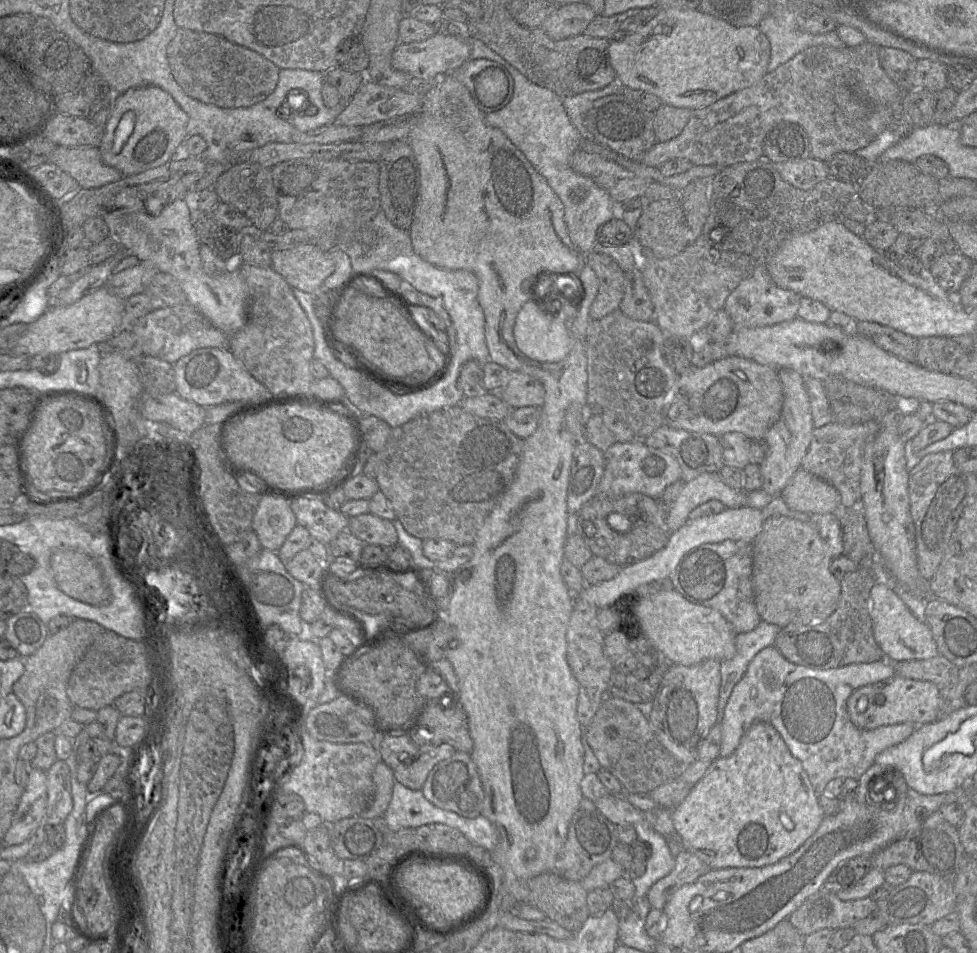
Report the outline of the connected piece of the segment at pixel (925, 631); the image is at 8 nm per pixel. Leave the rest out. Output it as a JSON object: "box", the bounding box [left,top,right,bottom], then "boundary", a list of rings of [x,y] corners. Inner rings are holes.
{"box":[870,583,939,661],"boundary":[[[876,583],[871,590],[870,615],[873,622],[874,637],[884,657],[892,661],[913,661],[931,659],[939,655],[927,622],[919,621],[900,596],[884,583]]]}

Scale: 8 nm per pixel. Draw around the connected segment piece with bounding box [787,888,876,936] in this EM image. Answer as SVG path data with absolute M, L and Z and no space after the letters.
M818 890L809 896L789 917L788 921L804 936L818 930L852 927L876 909L870 896L844 901L836 893Z

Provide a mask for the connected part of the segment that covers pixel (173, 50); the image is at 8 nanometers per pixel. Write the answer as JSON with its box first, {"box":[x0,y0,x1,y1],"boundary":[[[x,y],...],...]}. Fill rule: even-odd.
{"box":[167,29,280,108],"boundary":[[[179,29],[167,47],[173,77],[192,98],[223,108],[249,107],[276,88],[280,68],[259,53],[206,32]]]}

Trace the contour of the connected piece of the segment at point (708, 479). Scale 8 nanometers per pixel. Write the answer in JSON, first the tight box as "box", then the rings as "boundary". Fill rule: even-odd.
{"box":[668,473,747,533],"boundary":[[[704,473],[687,482],[668,509],[668,526],[671,533],[684,526],[689,514],[701,504],[719,500],[727,508],[746,505],[747,492],[735,490],[724,483],[719,473]]]}

